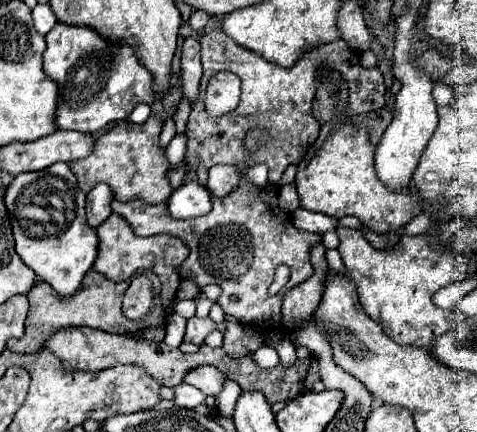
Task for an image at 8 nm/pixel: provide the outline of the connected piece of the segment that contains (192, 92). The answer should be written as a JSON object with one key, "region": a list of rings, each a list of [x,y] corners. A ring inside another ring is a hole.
{"region":[[[187,38],[183,42],[181,52],[181,68],[183,68],[183,94],[195,102],[199,94],[199,80],[201,80],[201,62],[199,62],[199,40]]]}

